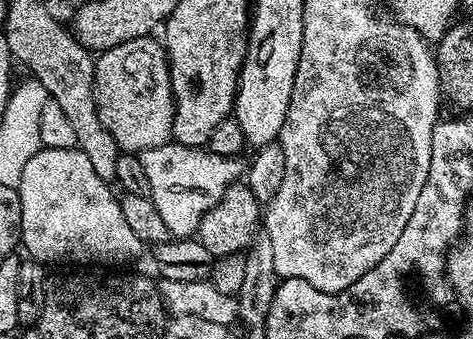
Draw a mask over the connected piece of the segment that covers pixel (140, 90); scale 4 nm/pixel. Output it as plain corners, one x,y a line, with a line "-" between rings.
146,36
134,38
130,42
120,43
119,46
112,47
111,50
99,52
94,63
94,102
96,103
96,111
100,115
100,123
108,131
108,135
112,135
112,139
116,139
119,150
124,153
137,155
149,149
165,145
171,140
174,131
174,96
172,95
172,83
170,82
170,64
166,58
163,42
154,40
153,36

